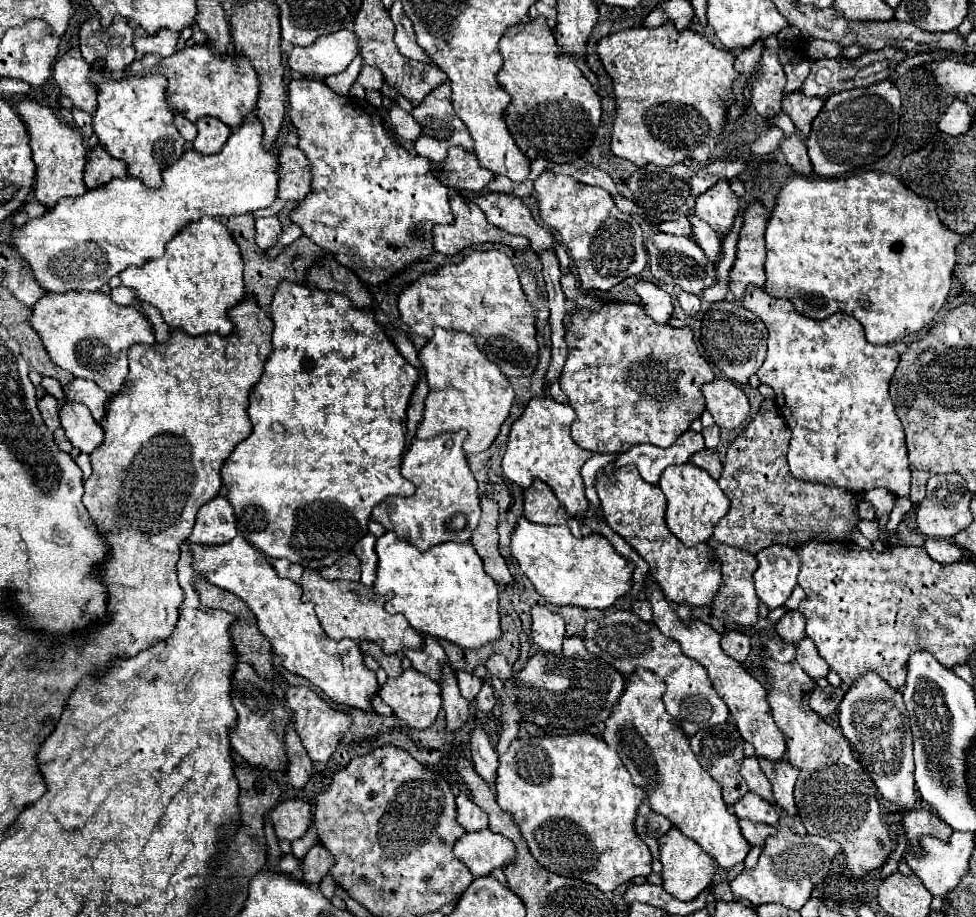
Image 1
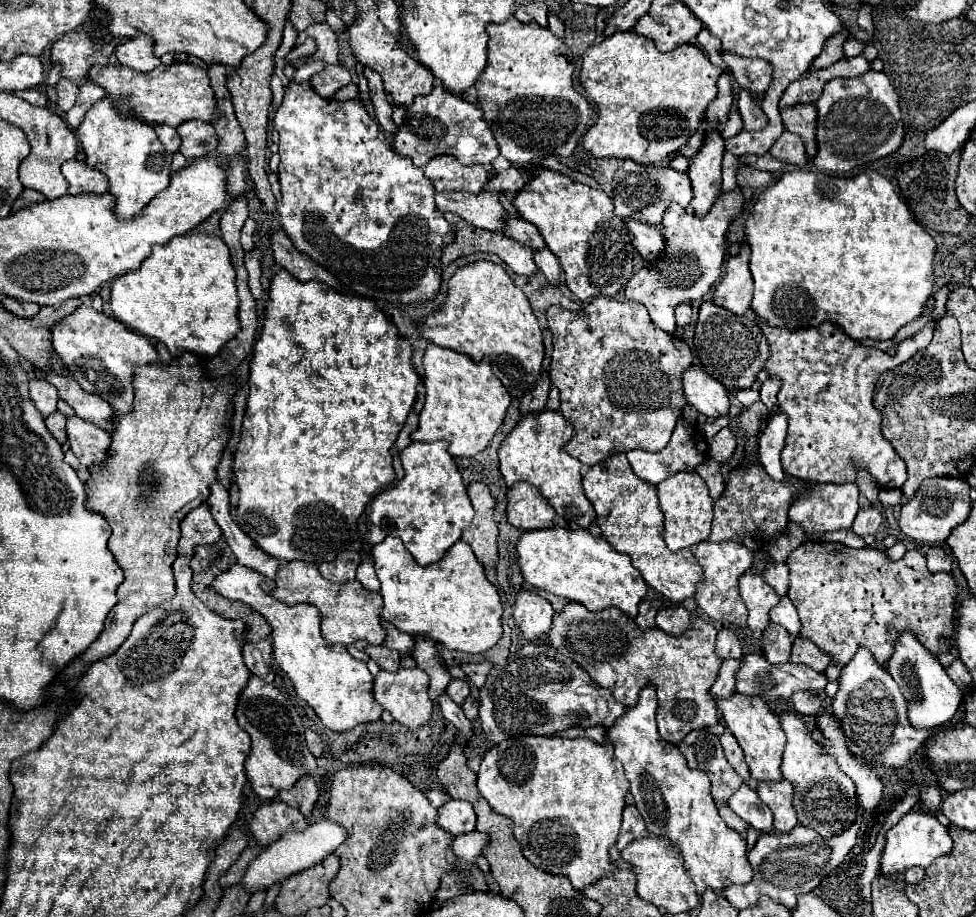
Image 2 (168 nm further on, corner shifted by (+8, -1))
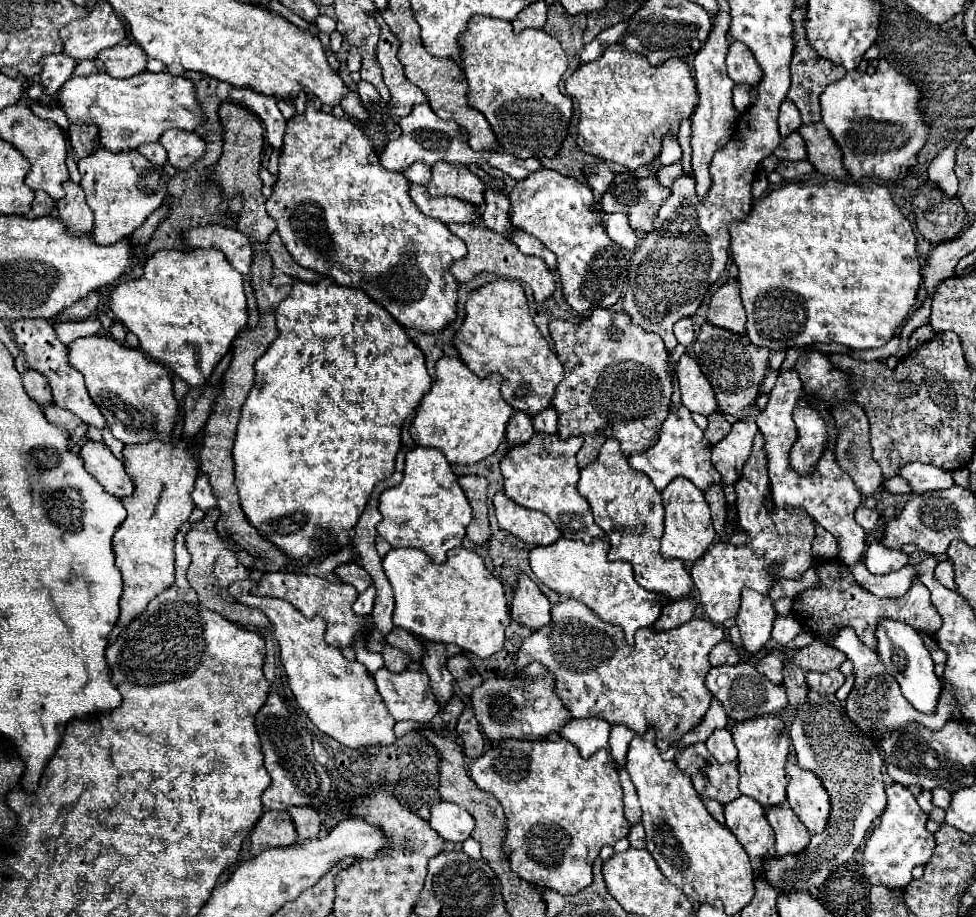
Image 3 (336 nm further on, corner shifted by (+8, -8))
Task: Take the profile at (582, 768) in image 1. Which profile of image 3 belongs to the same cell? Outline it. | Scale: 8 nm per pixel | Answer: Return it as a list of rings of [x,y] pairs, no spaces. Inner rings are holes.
[[[562,737],[558,741],[506,739],[472,761],[470,777],[480,789],[490,791],[502,803],[506,815],[506,837],[502,847],[508,855],[510,869],[536,887],[552,889],[562,895],[574,895],[586,889],[592,883],[592,863],[600,849],[604,845],[614,845],[630,831],[624,819],[618,771],[612,767],[606,749],[598,749],[588,759],[582,759],[578,749]]]

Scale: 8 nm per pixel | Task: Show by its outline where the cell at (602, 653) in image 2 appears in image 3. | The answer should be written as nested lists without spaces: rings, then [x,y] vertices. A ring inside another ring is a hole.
[[[564,599],[552,605],[550,625],[534,631],[522,641],[516,653],[516,673],[520,673],[532,661],[542,663],[554,675],[554,693],[558,693],[562,705],[572,717],[602,717],[610,725],[626,725],[634,733],[644,735],[650,727],[656,731],[656,745],[660,751],[668,751],[684,733],[702,723],[712,695],[704,685],[704,677],[710,671],[708,653],[724,639],[722,627],[704,619],[692,619],[676,629],[654,631],[654,627],[640,629],[636,633],[636,645],[630,647],[624,641],[624,631],[614,625],[606,625],[586,605]]]

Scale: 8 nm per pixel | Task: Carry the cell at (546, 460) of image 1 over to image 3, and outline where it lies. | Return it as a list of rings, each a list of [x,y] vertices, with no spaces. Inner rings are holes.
[[[534,433],[534,437],[528,443],[516,445],[506,453],[506,457],[500,463],[500,469],[506,479],[504,491],[510,499],[528,509],[546,513],[564,539],[588,543],[594,541],[596,537],[604,537],[604,531],[594,523],[588,501],[582,499],[582,495],[576,489],[580,471],[576,465],[576,453],[582,447],[582,443],[584,443],[582,437],[560,439],[558,435]]]

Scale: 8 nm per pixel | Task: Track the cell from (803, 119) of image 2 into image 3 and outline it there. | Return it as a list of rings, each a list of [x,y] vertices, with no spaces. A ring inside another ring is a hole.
[[[824,123],[802,125],[798,131],[806,141],[808,161],[814,165],[814,169],[826,177],[844,181],[848,173],[842,165],[842,151],[834,137],[830,135],[830,131],[826,129],[826,125]]]

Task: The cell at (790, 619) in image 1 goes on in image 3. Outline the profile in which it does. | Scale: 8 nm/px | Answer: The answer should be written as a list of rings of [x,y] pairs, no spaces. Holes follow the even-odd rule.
[[[772,651],[764,659],[758,661],[756,669],[764,673],[768,681],[774,681],[776,685],[782,683],[782,667],[784,667],[784,653],[782,651]]]

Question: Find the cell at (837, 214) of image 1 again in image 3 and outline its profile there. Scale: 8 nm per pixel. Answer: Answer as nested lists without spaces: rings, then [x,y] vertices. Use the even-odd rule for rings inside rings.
[[[807,175],[799,183],[786,183],[780,189],[770,191],[762,199],[756,199],[752,205],[752,213],[744,217],[742,221],[730,223],[730,257],[738,267],[738,285],[740,285],[740,297],[746,309],[746,333],[752,345],[768,347],[770,351],[786,351],[792,347],[806,347],[814,343],[840,343],[850,349],[874,349],[888,343],[896,329],[906,321],[908,313],[916,305],[916,295],[922,285],[920,277],[920,261],[916,255],[916,237],[912,233],[912,227],[908,219],[902,215],[902,211],[892,201],[892,195],[886,187],[876,185],[874,181],[866,181],[866,185],[850,185],[838,179],[820,178],[815,175]]]

